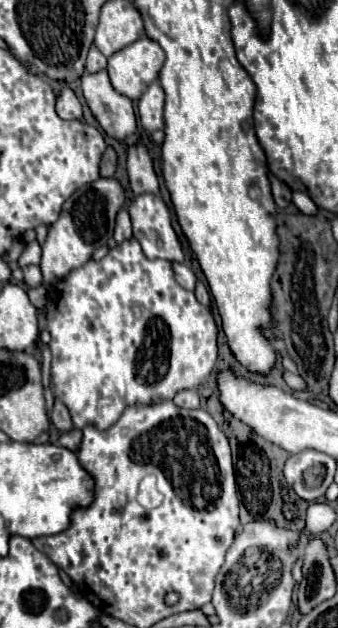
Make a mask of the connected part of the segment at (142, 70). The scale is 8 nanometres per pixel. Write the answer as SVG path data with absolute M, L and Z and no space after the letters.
M141 37L125 49L109 57L109 79L113 87L127 95L133 101L139 101L139 95L157 81L159 71L165 63L165 53L157 41Z

